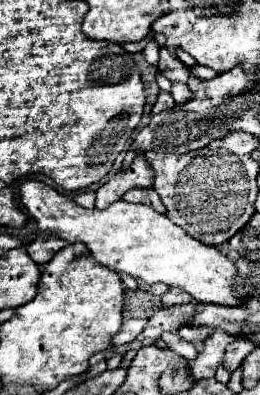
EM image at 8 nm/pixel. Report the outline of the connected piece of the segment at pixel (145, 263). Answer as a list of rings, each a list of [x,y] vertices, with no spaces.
[[[38,180],[24,182],[20,194],[22,204],[36,220],[38,230],[50,230],[70,244],[86,244],[96,262],[100,262],[102,266],[108,266],[116,272],[125,272],[148,284],[164,282],[170,288],[180,288],[188,292],[196,302],[220,306],[244,304],[244,298],[232,290],[234,278],[238,274],[236,264],[218,248],[192,238],[180,226],[172,224],[168,216],[158,214],[150,206],[118,200],[106,210],[86,210],[68,196]]]

